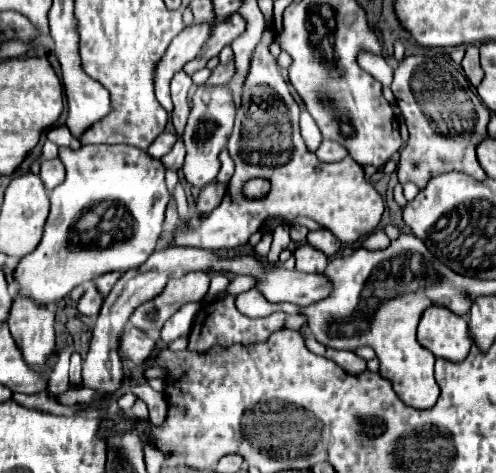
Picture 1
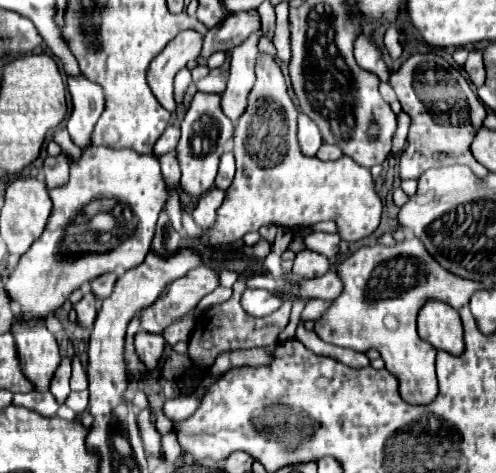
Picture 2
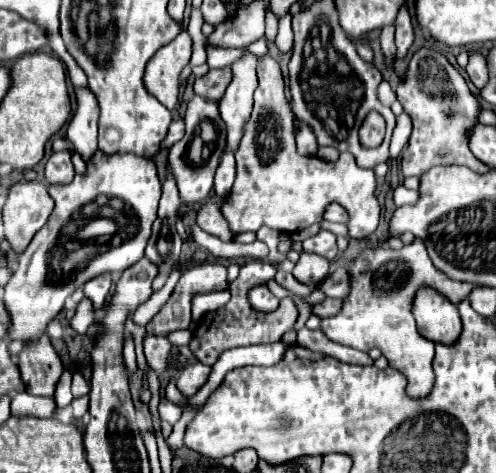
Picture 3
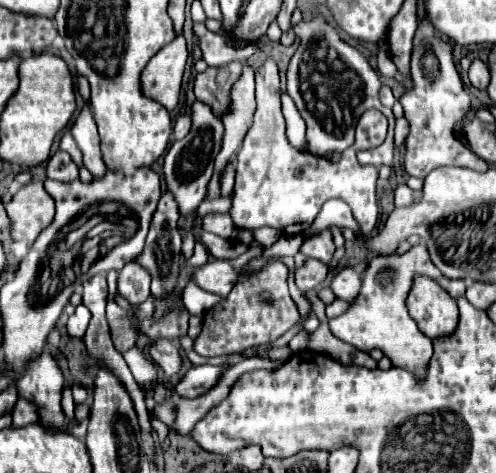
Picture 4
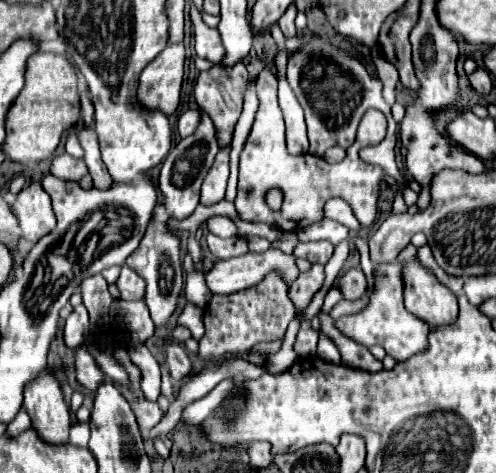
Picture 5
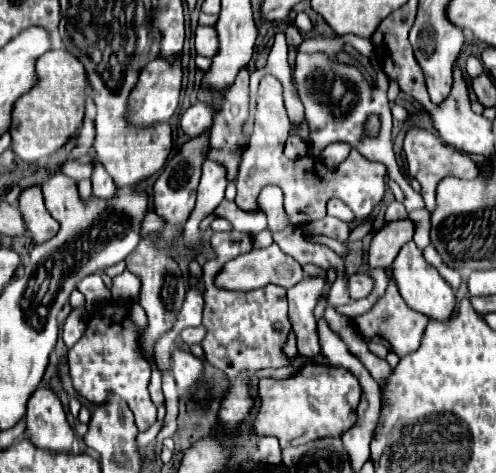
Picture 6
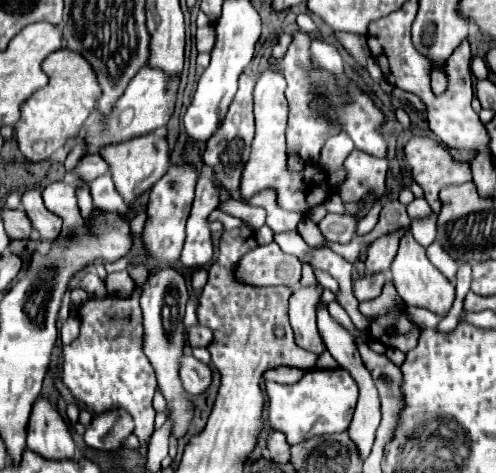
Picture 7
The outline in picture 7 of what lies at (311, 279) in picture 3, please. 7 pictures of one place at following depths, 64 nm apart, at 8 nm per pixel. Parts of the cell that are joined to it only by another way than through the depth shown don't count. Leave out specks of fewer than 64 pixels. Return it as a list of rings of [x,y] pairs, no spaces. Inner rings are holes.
[[[320,284],[302,286],[292,292],[288,310],[296,344],[316,354],[322,354],[326,350],[316,328],[316,304],[320,302],[320,296],[322,296]]]

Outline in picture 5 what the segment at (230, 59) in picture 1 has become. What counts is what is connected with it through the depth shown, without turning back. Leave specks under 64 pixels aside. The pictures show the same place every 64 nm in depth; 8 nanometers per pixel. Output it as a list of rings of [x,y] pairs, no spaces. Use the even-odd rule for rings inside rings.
[[[242,62],[236,64],[236,68],[232,68],[232,72],[224,72],[224,68],[212,66],[210,70],[200,72],[200,76],[196,80],[196,86],[194,86],[196,102],[200,108],[204,108],[210,114],[210,118],[218,130],[220,148],[224,148],[232,140],[234,126],[236,126],[238,116],[242,112],[242,94],[244,94],[246,82],[248,82],[248,72],[246,72],[246,66]]]

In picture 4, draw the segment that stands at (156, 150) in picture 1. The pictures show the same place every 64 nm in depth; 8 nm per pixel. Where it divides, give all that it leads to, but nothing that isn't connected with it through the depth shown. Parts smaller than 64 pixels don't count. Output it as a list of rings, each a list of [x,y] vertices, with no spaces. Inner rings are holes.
[[[180,116],[172,128],[172,134],[174,134],[174,140],[182,140],[190,130],[190,116]]]

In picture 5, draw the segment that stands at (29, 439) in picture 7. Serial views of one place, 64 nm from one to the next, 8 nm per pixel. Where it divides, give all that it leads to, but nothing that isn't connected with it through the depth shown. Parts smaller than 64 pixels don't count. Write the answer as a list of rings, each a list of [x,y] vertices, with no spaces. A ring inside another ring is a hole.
[[[50,368],[24,388],[24,408],[32,416],[32,428],[36,428],[42,440],[52,444],[68,442],[68,406],[64,402],[62,386]]]

